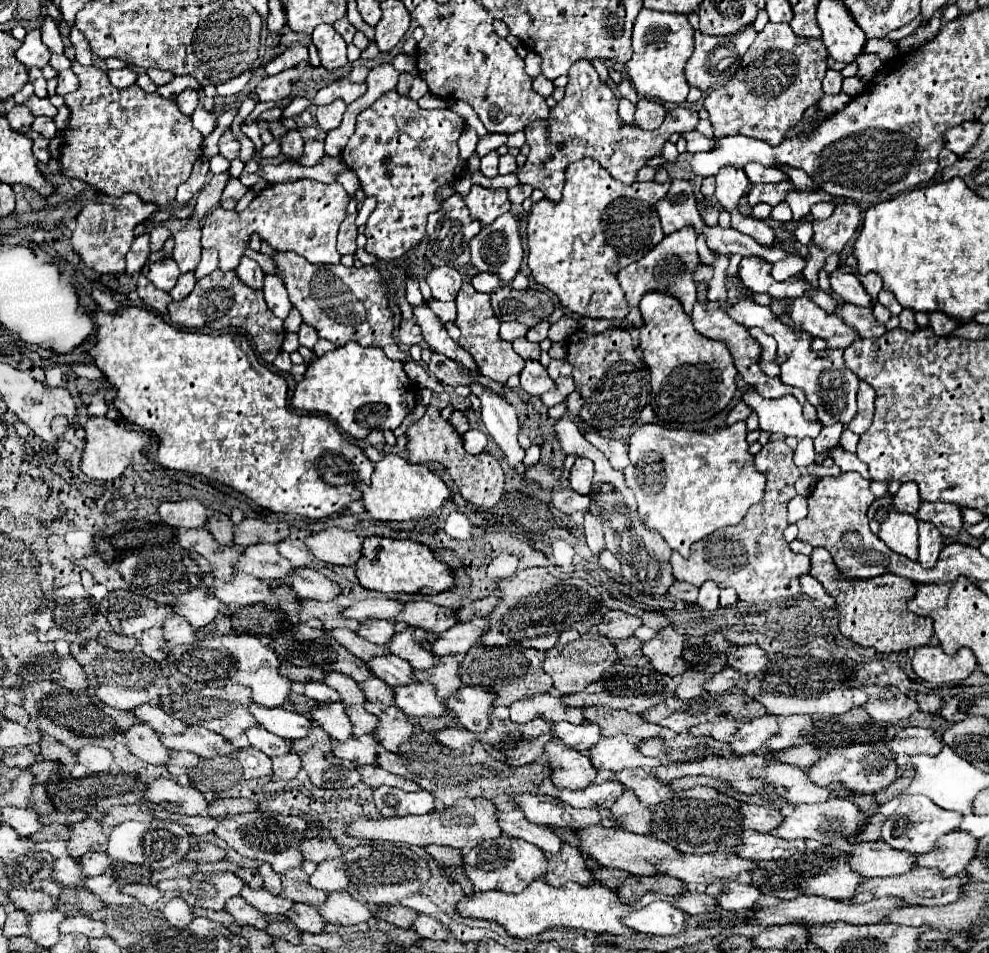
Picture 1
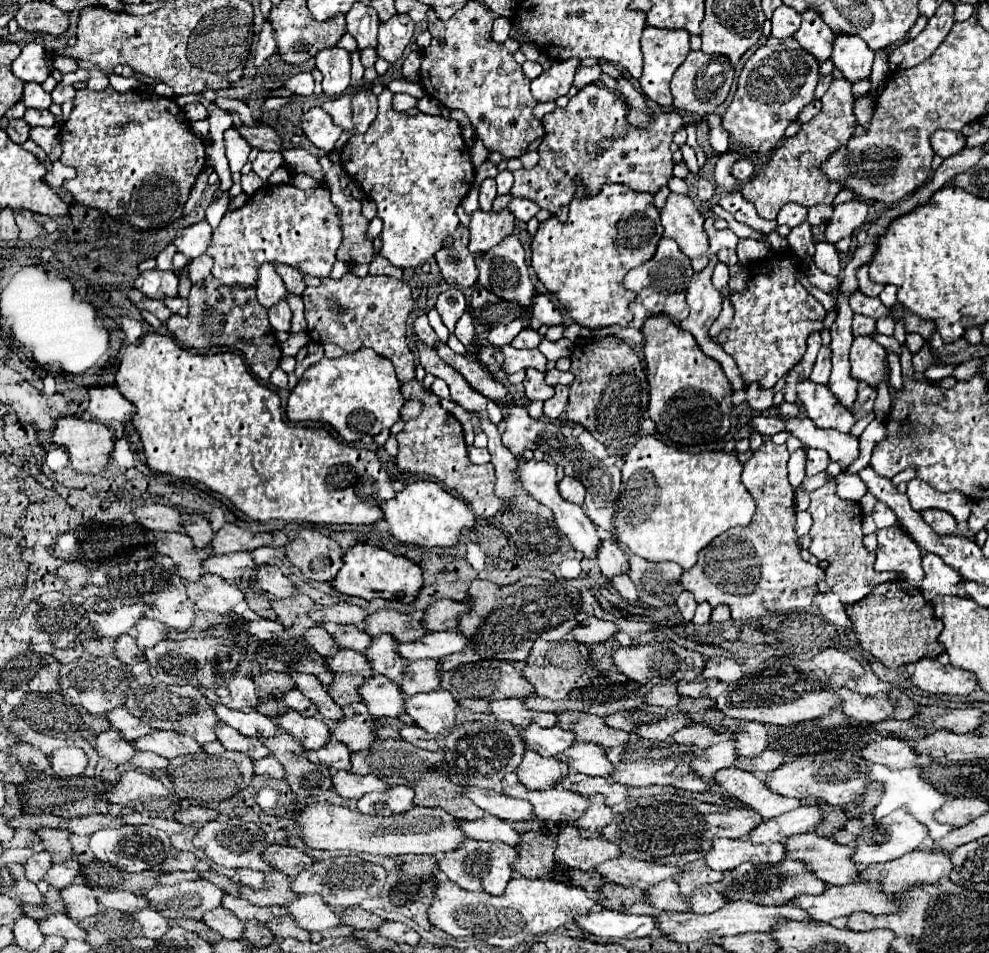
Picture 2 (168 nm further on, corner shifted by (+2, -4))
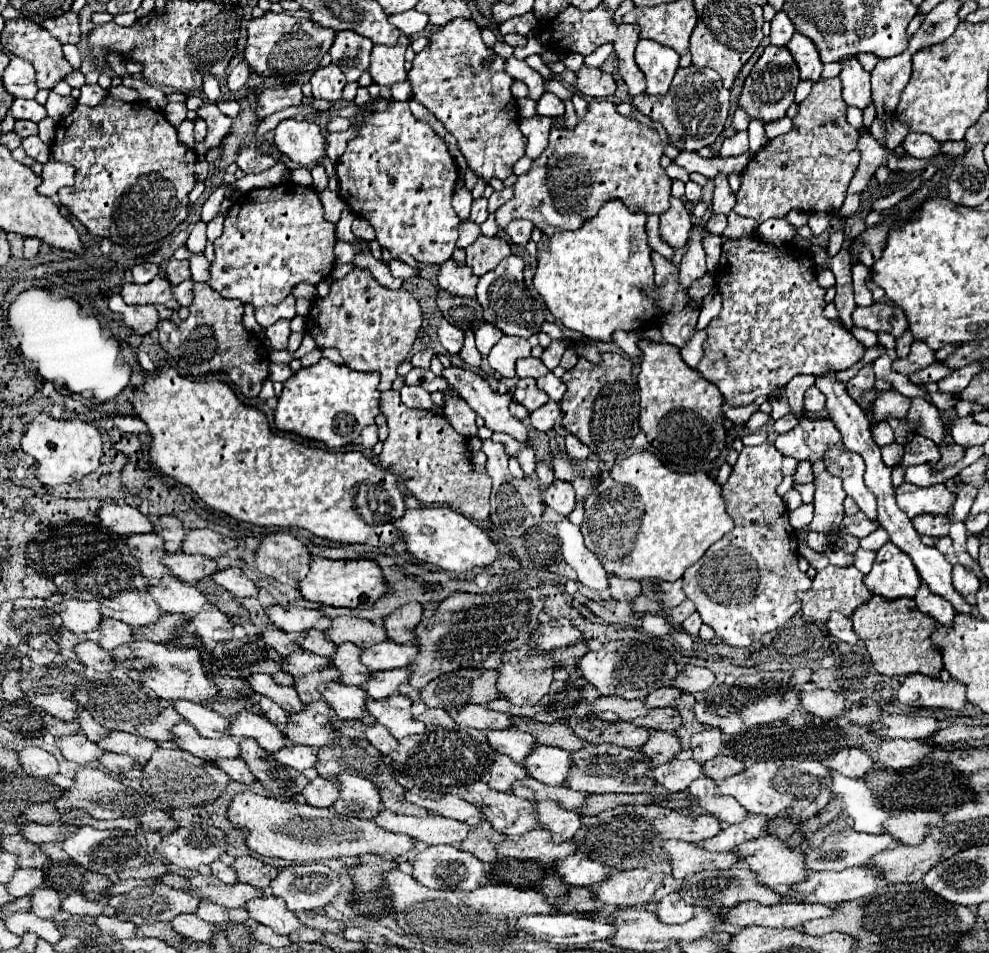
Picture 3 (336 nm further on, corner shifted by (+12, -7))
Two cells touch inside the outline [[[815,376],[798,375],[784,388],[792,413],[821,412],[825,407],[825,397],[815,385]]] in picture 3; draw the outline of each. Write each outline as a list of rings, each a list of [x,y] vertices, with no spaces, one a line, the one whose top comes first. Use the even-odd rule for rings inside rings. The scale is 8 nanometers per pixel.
[[[798,375],[788,382],[784,389],[792,413],[803,411],[804,394],[808,387],[815,385],[815,380],[815,376]]]
[[[816,385],[808,387],[804,394],[803,411],[805,412],[821,412],[825,407],[825,397]]]

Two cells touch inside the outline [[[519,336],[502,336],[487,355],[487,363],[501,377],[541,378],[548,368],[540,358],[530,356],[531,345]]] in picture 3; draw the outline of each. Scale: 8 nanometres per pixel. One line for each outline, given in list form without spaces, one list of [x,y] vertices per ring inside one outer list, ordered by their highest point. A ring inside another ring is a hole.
[[[502,336],[487,355],[489,367],[501,377],[514,378],[517,375],[516,361],[530,357],[531,345],[528,342],[519,336]]]
[[[522,358],[516,361],[516,374],[518,378],[541,378],[548,372],[548,368],[540,358]]]

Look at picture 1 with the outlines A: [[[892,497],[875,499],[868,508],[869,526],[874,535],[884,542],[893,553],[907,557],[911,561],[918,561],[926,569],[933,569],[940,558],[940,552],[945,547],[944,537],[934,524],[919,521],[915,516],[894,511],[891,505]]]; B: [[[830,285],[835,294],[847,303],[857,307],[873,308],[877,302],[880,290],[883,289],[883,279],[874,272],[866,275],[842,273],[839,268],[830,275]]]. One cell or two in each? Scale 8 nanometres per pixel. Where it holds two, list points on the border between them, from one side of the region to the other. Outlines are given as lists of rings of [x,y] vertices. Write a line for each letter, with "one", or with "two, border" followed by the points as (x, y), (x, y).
A: two, border (918, 520), (918, 540), (917, 559)
B: two, border (857, 276), (859, 282), (874, 302)

